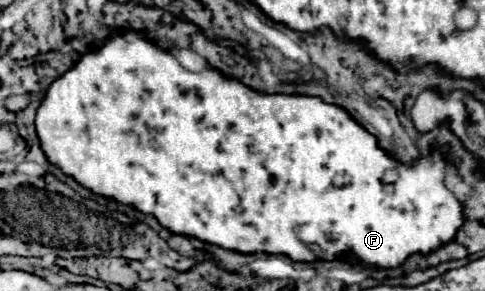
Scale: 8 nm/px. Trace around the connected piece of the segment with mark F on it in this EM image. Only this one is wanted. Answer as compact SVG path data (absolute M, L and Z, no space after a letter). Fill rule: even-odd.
M115 32L105 44L87 52L69 72L65 72L53 86L49 86L35 118L37 136L41 140L41 148L49 162L59 166L65 174L73 176L79 184L89 188L95 194L113 198L121 204L131 204L137 210L151 214L159 220L161 226L173 230L173 234L195 236L203 242L217 244L235 252L267 252L267 254L285 254L295 262L311 262L317 258L335 260L343 258L349 262L363 262L371 266L395 268L405 262L409 254L421 252L427 254L437 246L453 240L453 234L459 230L463 216L459 200L445 188L445 148L439 148L427 158L413 162L411 166L397 164L389 158L381 148L377 148L375 136L363 130L345 110L333 104L325 104L319 98L309 96L283 96L283 94L259 94L237 80L219 78L219 72L213 68L205 68L203 72L187 72L169 52L157 48L151 40L145 38L143 32ZM399 168L397 184L383 184L381 176L385 170ZM311 244L319 246L319 252L311 248Z

